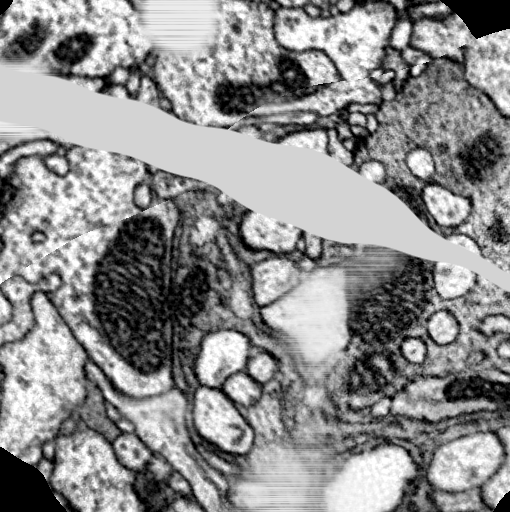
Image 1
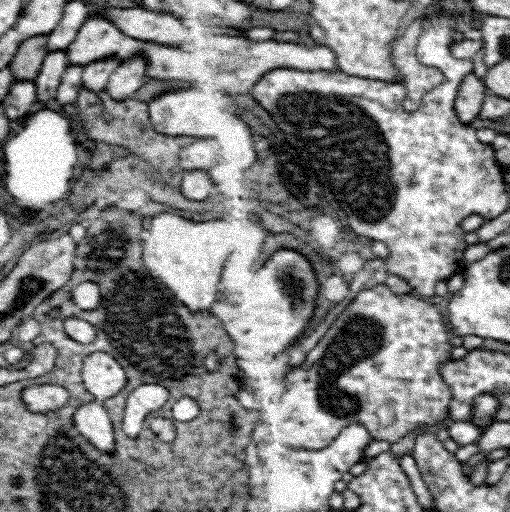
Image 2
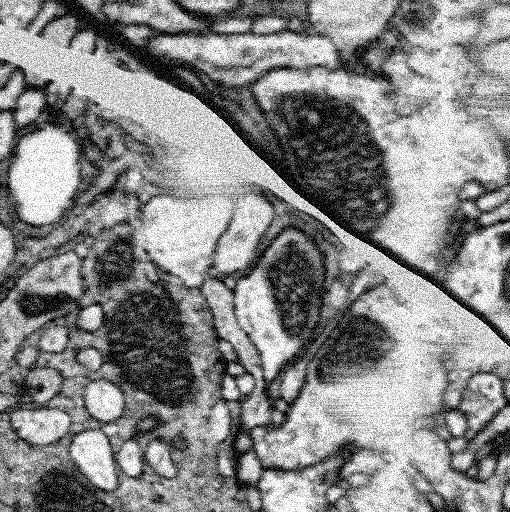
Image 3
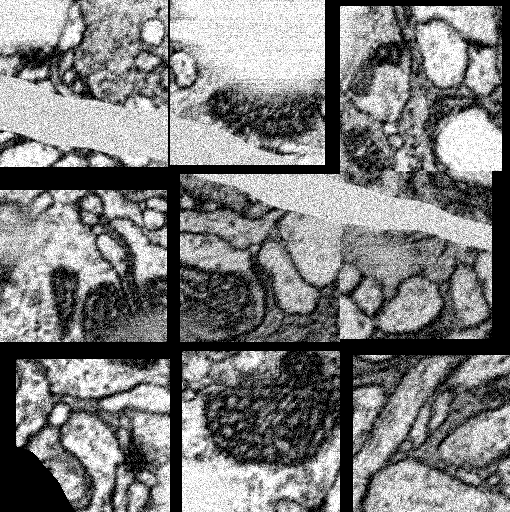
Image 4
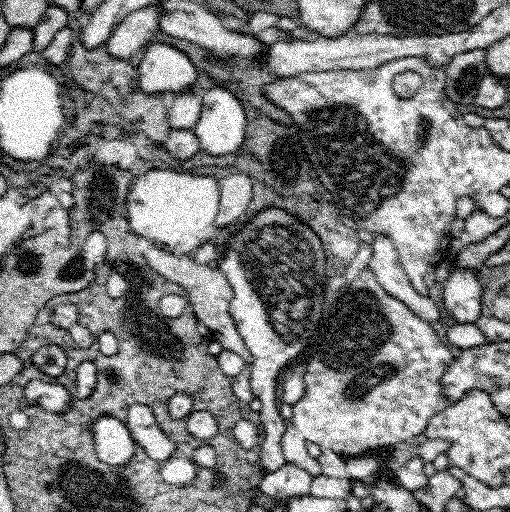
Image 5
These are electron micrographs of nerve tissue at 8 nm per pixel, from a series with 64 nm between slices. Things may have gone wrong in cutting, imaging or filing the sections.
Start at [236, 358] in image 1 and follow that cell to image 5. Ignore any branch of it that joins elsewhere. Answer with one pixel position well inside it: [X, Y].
[221, 129]

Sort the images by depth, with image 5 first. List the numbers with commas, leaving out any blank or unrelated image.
5, 4, 3, 2, 1

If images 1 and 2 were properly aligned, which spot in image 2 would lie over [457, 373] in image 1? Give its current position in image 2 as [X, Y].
[38, 305]

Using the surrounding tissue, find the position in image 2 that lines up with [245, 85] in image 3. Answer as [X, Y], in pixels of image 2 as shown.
[252, 86]

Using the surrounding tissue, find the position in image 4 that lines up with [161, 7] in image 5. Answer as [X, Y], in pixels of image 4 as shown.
[504, 359]

